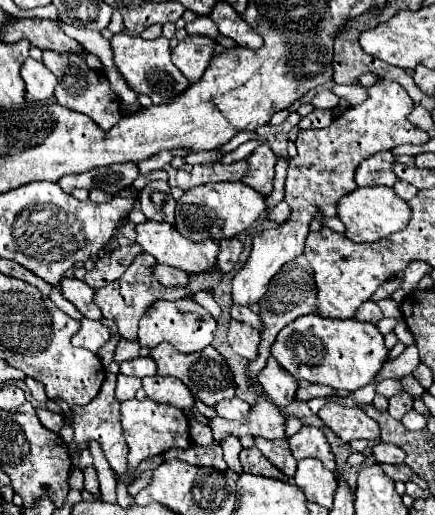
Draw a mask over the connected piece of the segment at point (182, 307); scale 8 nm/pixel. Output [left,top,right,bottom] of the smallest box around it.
[138,299,216,353]

